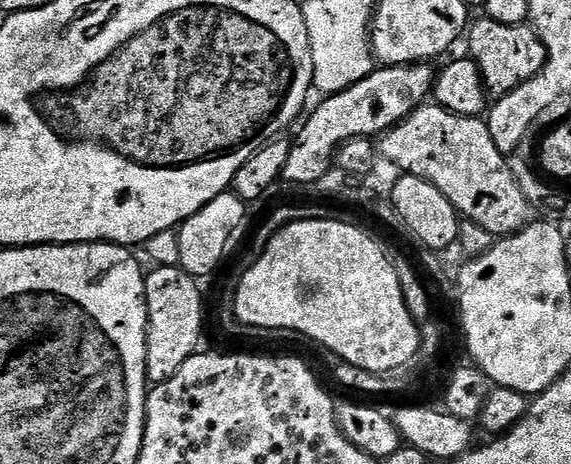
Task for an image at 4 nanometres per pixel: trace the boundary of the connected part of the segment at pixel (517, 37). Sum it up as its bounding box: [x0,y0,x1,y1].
[466,18,546,98]

